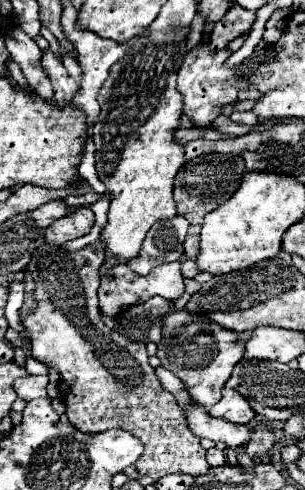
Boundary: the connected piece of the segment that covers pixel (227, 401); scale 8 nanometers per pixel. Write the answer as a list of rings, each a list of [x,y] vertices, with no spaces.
[[[224,388],[222,400],[218,404],[214,404],[208,412],[210,412],[210,416],[224,418],[232,424],[248,424],[256,416],[256,412],[248,404],[248,400],[244,400],[244,396],[240,396],[240,392],[230,390],[230,388]]]

